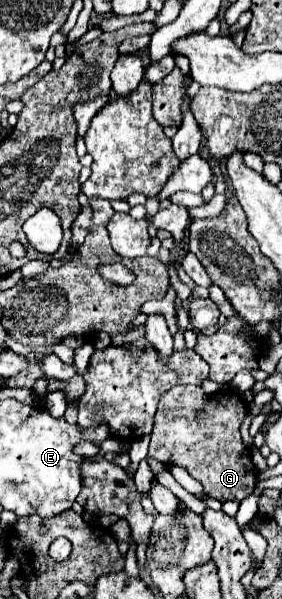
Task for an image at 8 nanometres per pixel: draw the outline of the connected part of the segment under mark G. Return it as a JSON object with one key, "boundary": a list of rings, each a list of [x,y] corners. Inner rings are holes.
{"boundary":[[[177,385],[159,401],[149,455],[165,465],[185,467],[203,485],[207,495],[219,501],[241,501],[253,495],[259,475],[239,433],[245,413],[247,403],[239,393],[207,395],[201,387]]]}

